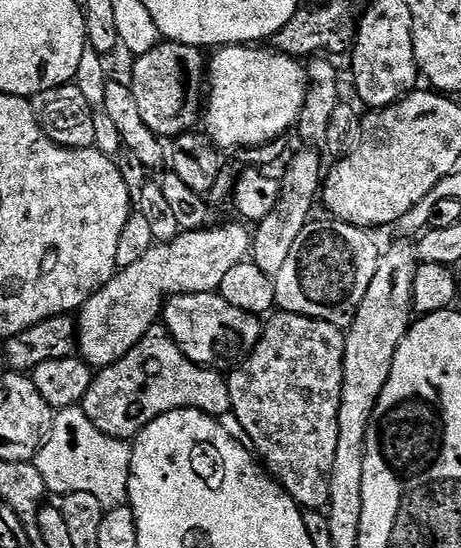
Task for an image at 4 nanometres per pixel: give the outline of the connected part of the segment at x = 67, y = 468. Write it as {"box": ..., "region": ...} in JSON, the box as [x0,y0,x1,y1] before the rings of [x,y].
{"box":[34,405,132,510],"region":[[[79,405],[63,407],[55,414],[54,423],[34,462],[51,494],[91,493],[110,510],[123,506],[129,498],[127,483],[132,451],[125,440],[112,438],[93,425]]]}

